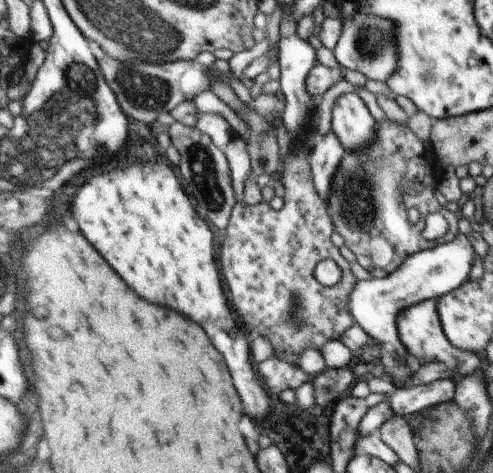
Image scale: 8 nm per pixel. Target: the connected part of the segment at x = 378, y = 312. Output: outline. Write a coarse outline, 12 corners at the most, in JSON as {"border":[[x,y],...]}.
{"border":[[465,235],[409,256],[384,278],[359,280],[356,323],[413,366],[398,319],[471,275]]}

